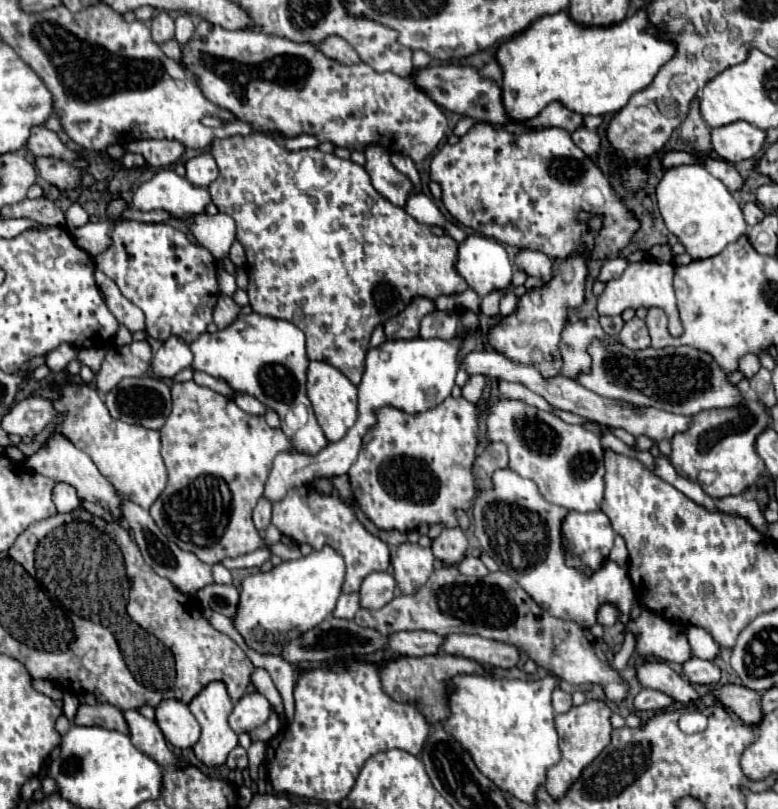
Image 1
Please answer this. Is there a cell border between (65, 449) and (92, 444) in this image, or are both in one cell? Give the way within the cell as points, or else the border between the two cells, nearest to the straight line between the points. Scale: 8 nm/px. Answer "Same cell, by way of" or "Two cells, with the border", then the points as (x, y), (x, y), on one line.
Two cells, with the border (56, 431), (63, 432), (75, 446), (86, 452), (99, 469), (99, 472), (107, 478), (115, 487), (115, 490), (119, 491), (122, 497)

